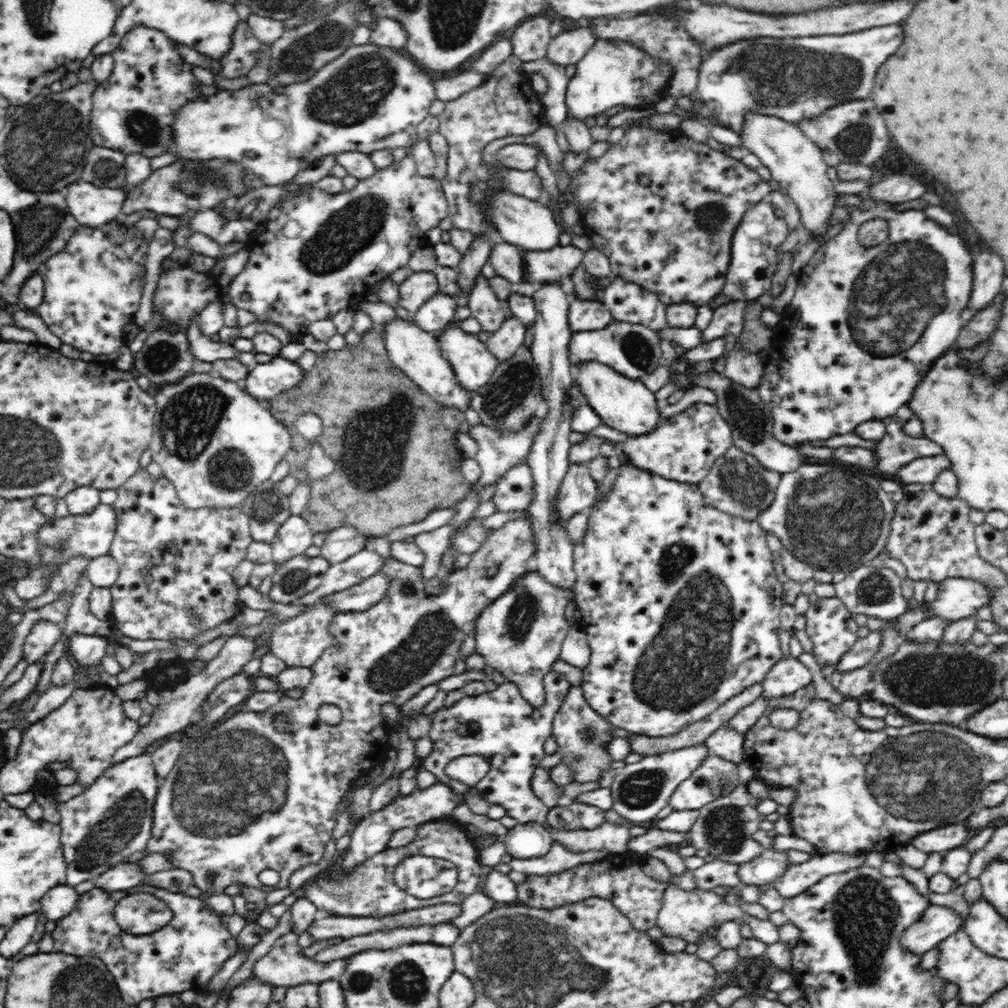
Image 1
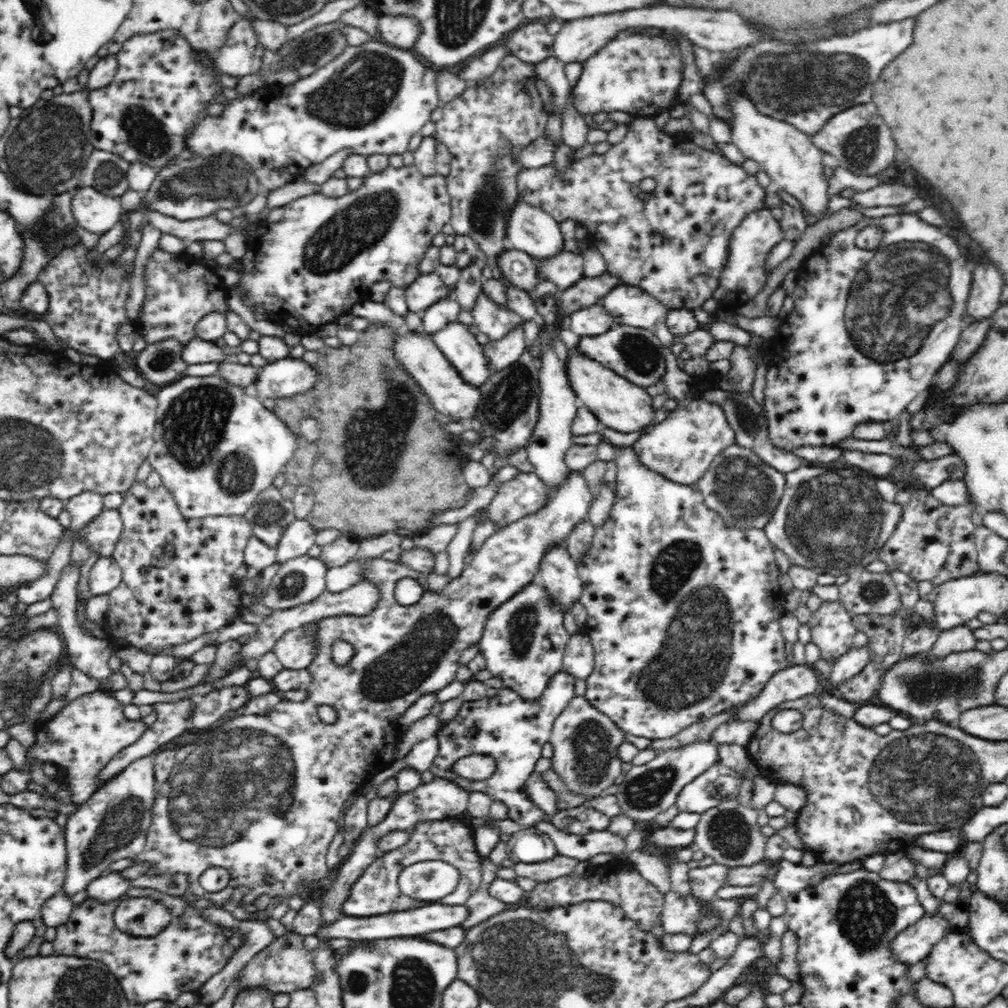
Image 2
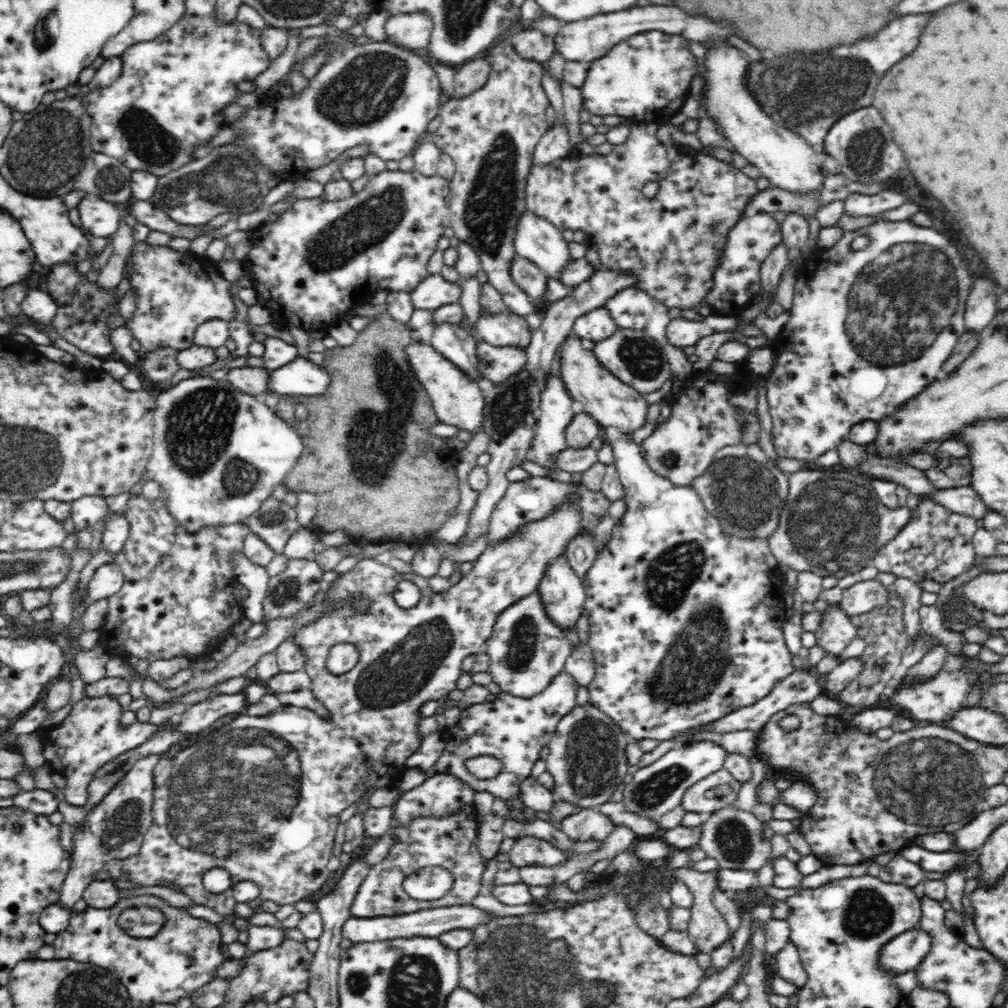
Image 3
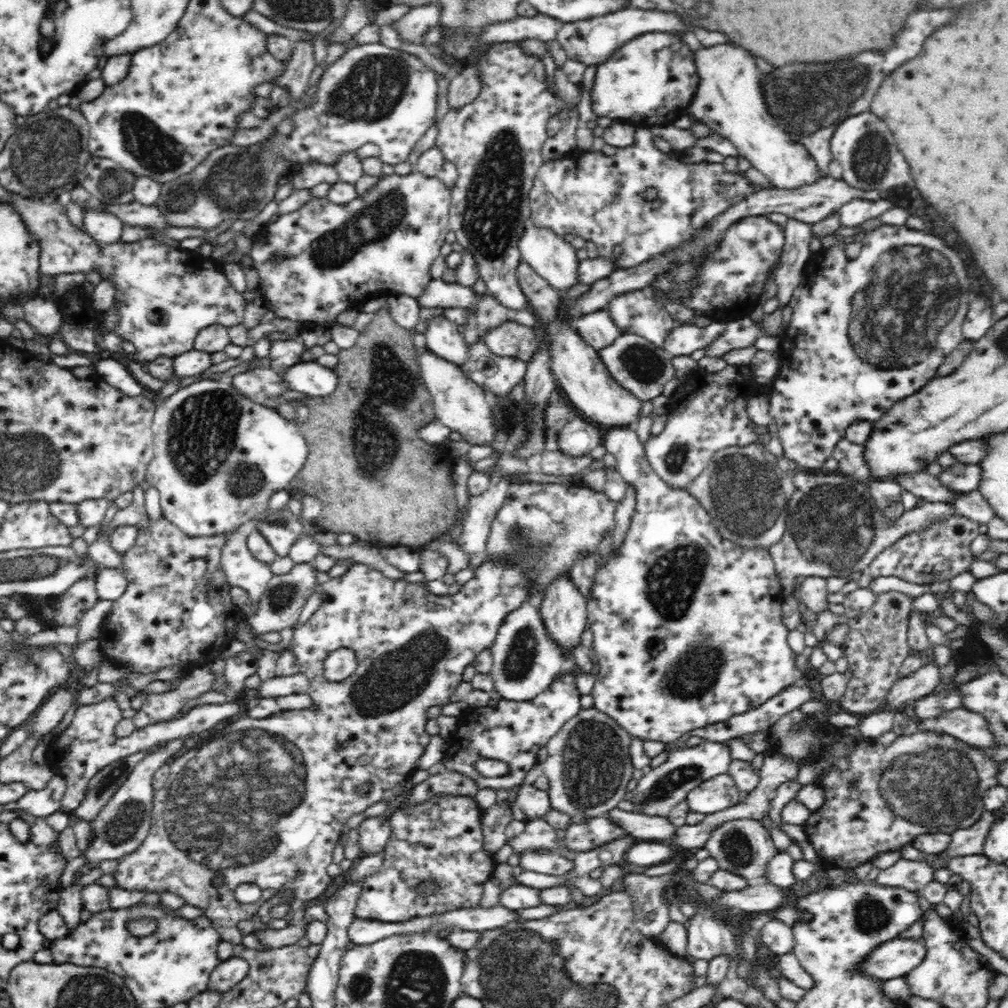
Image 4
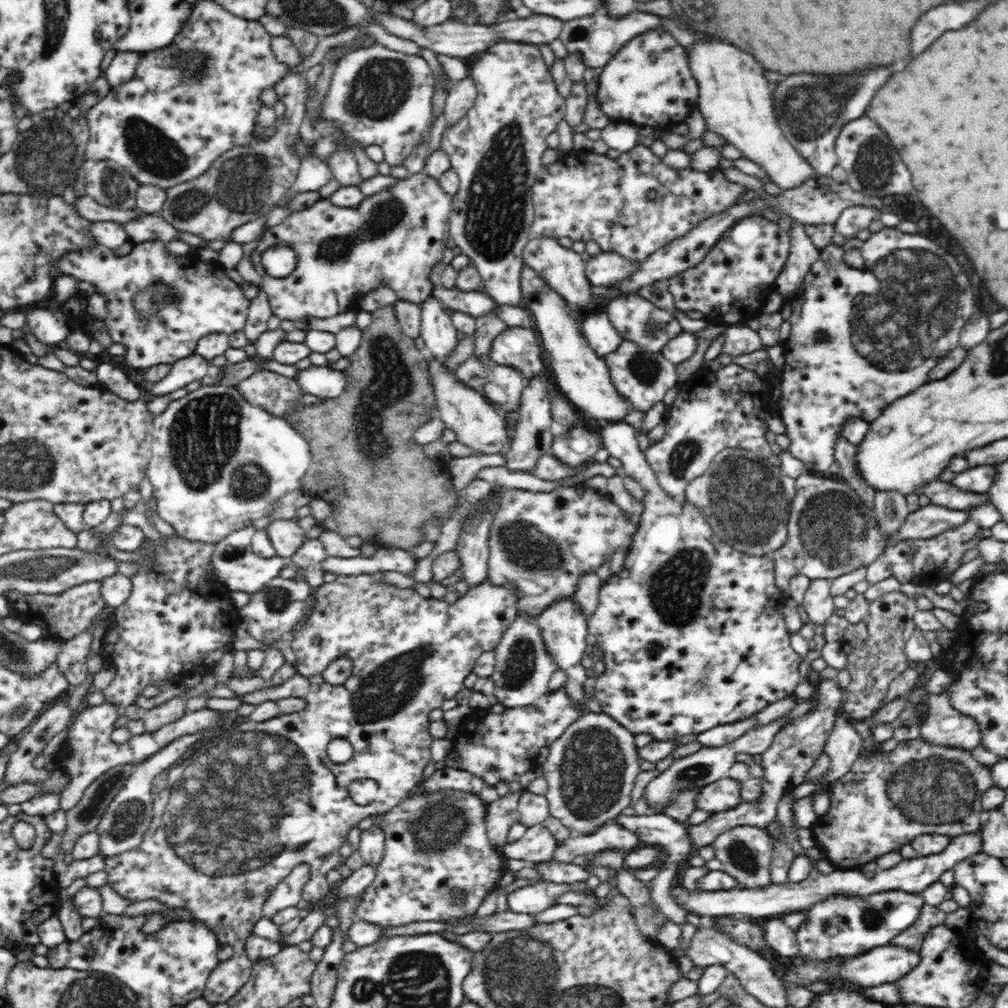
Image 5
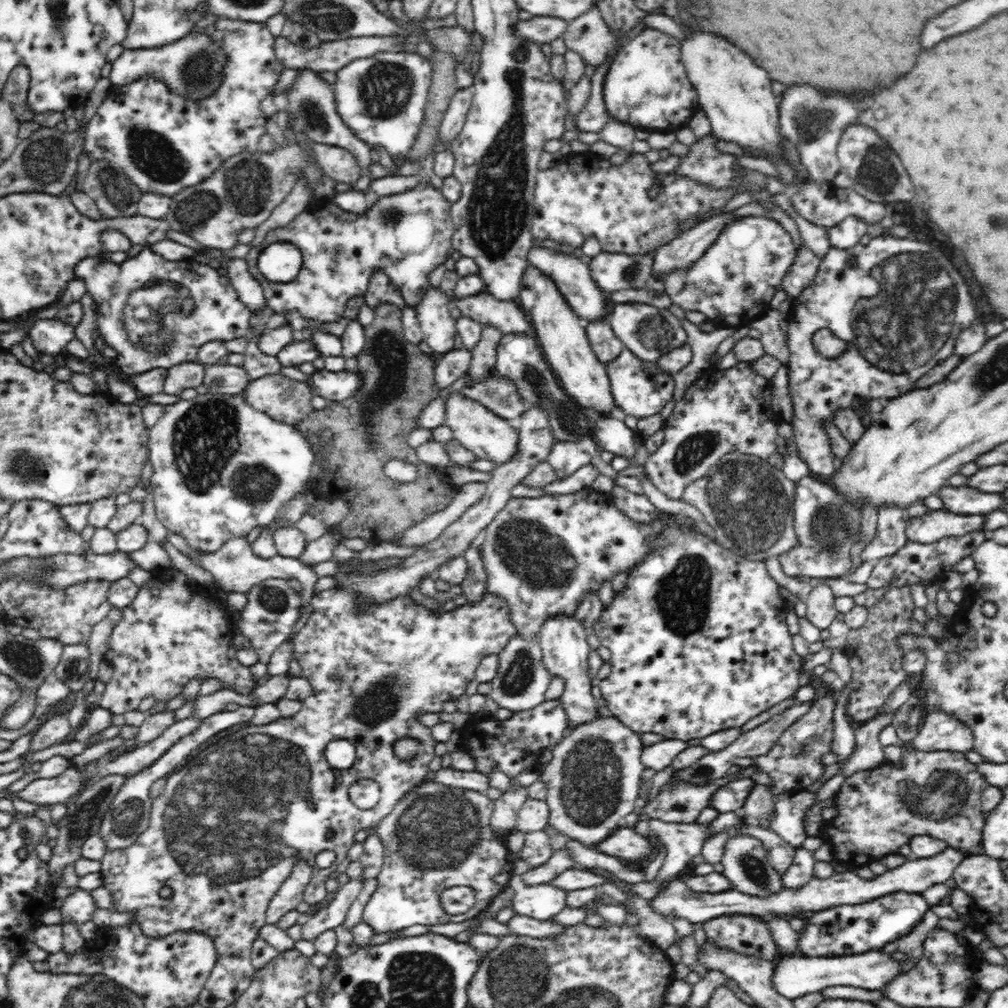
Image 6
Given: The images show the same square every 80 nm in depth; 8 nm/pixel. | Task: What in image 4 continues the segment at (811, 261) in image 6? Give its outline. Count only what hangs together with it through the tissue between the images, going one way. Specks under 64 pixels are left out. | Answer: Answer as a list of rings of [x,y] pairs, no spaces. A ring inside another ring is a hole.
[[[790,218],[782,228],[785,242],[781,262],[775,272],[775,283],[778,287],[776,298],[780,306],[784,307],[792,300],[794,289],[802,281],[804,269],[813,256],[813,253],[810,253],[813,232],[810,224],[794,218]]]

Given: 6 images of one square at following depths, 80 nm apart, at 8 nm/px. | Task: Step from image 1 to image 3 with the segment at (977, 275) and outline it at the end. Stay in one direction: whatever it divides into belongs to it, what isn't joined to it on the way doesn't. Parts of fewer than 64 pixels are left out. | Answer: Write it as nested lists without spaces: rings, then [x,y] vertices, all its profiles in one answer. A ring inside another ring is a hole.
[[[978,278],[965,306],[965,330],[982,332],[996,316],[996,286],[990,280]]]

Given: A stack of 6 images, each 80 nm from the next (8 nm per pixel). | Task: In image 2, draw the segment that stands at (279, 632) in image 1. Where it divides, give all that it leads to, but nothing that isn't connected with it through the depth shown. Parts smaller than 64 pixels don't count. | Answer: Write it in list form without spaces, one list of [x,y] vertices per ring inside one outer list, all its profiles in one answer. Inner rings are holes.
[[[316,622],[289,631],[277,641],[272,652],[284,669],[302,670],[310,666],[316,656],[314,630],[316,630]]]

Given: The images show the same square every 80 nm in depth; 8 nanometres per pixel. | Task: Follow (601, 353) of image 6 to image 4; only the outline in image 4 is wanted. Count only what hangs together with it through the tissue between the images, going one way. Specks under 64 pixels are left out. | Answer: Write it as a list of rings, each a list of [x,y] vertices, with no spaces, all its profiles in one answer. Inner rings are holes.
[[[606,309],[582,315],[572,325],[585,342],[597,351],[610,346],[622,333]]]

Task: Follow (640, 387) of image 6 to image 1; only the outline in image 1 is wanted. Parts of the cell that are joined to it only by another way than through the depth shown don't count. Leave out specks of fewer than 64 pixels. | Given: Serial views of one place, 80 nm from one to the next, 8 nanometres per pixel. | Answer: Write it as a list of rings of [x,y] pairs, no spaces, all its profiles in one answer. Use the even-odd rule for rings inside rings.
[[[614,320],[602,330],[572,332],[567,352],[572,365],[578,366],[585,362],[598,361],[616,370],[620,375],[640,381],[644,381],[658,366],[667,365],[667,360],[662,354],[660,337],[651,328]]]

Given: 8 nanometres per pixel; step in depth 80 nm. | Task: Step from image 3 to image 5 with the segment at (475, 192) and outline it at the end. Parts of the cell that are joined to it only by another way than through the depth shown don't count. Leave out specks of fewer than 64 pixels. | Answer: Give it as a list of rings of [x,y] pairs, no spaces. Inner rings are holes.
[[[505,41],[494,43],[490,48],[478,54],[480,60],[474,64],[471,77],[476,83],[476,91],[478,96],[474,102],[474,106],[468,109],[468,113],[462,121],[455,124],[454,127],[447,126],[442,136],[442,144],[440,150],[446,152],[451,161],[451,168],[459,177],[458,192],[452,196],[452,204],[449,214],[449,234],[456,247],[461,248],[461,253],[469,256],[471,262],[478,269],[484,291],[490,295],[499,305],[521,306],[522,289],[521,289],[521,272],[523,262],[522,252],[524,246],[530,238],[532,238],[531,225],[534,218],[534,207],[532,204],[532,186],[536,182],[538,174],[542,168],[542,156],[547,150],[546,138],[553,132],[557,132],[558,124],[562,119],[565,119],[566,100],[559,94],[557,85],[554,83],[553,76],[550,73],[551,68],[544,63],[544,58],[540,53],[538,46],[527,46],[521,42]]]

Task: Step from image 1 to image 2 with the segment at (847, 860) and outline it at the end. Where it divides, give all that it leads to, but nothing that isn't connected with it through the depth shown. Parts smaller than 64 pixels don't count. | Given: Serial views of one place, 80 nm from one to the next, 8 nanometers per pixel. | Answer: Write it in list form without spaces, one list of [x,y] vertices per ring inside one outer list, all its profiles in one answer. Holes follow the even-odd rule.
[[[818,858],[812,866],[794,864],[788,860],[781,859],[777,866],[776,874],[773,876],[773,884],[778,892],[787,894],[804,890],[817,877],[819,872],[834,870],[843,864],[839,862],[824,862]]]

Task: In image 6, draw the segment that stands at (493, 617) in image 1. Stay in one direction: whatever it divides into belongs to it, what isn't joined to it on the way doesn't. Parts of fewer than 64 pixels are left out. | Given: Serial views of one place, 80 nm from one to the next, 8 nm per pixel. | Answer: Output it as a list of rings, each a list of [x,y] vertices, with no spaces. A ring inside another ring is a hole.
[[[516,632],[507,642],[507,646],[499,652],[498,674],[490,680],[492,690],[489,698],[500,708],[514,712],[531,710],[545,702],[544,694],[548,692],[551,676],[544,665],[545,656],[537,638],[525,638]]]

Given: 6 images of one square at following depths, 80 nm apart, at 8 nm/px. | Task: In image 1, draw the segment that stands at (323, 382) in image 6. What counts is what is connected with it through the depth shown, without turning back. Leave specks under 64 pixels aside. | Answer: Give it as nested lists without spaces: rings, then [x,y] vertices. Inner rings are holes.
[[[274,357],[270,362],[256,363],[250,367],[247,378],[241,384],[248,395],[259,401],[270,401],[280,392],[298,386],[305,374],[296,361]]]

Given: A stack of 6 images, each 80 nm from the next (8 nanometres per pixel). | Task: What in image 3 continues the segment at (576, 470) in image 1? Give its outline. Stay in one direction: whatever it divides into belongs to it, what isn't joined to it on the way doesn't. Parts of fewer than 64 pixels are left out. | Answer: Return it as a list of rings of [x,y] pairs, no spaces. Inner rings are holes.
[[[570,492],[570,500],[562,502],[560,506],[556,506],[554,510],[547,515],[546,518],[540,518],[536,522],[526,522],[514,532],[510,534],[510,538],[499,539],[498,542],[492,542],[488,544],[483,553],[473,562],[474,568],[462,576],[458,583],[451,586],[447,592],[435,593],[430,589],[428,580],[419,576],[418,574],[398,574],[396,570],[393,570],[386,561],[380,558],[375,559],[362,559],[352,570],[343,574],[335,582],[325,585],[326,599],[332,603],[332,608],[322,614],[316,622],[310,622],[308,625],[298,628],[292,638],[296,641],[296,645],[300,648],[300,651],[304,653],[305,663],[303,670],[306,671],[311,678],[311,687],[309,688],[316,699],[328,709],[330,716],[328,718],[320,718],[312,710],[302,709],[294,706],[280,706],[277,710],[274,710],[270,715],[267,716],[247,716],[242,713],[242,716],[238,716],[233,721],[233,714],[228,714],[217,720],[214,725],[201,734],[204,738],[200,738],[200,742],[194,742],[191,746],[186,746],[185,749],[178,750],[177,754],[173,757],[173,775],[167,780],[166,785],[158,786],[154,789],[152,816],[153,823],[152,829],[149,835],[143,838],[140,854],[126,858],[124,861],[119,862],[118,866],[124,872],[124,878],[127,878],[129,882],[133,882],[135,886],[173,886],[173,888],[179,888],[181,892],[184,892],[186,896],[189,896],[193,904],[202,904],[202,906],[208,906],[212,910],[216,910],[218,914],[222,916],[230,916],[235,919],[237,917],[234,912],[234,906],[236,901],[233,898],[233,889],[229,888],[224,892],[212,893],[205,888],[202,888],[202,876],[205,872],[213,867],[224,868],[228,871],[231,876],[231,884],[238,884],[242,881],[252,881],[260,887],[260,896],[252,902],[248,902],[248,906],[253,909],[260,907],[262,902],[266,900],[272,900],[278,904],[293,904],[298,900],[304,900],[308,898],[310,894],[314,894],[316,890],[320,890],[324,886],[324,882],[328,880],[328,874],[330,871],[328,861],[333,854],[333,842],[334,836],[338,827],[341,825],[340,814],[350,806],[354,804],[356,800],[360,800],[368,788],[384,788],[385,786],[396,786],[397,778],[399,774],[406,768],[406,760],[418,750],[420,742],[424,736],[420,735],[418,726],[421,724],[420,708],[424,703],[428,701],[438,701],[440,698],[446,698],[448,692],[452,692],[456,688],[456,682],[462,674],[462,662],[467,656],[478,655],[483,652],[484,646],[488,639],[491,638],[492,630],[494,629],[495,620],[498,616],[506,610],[507,607],[513,606],[520,599],[527,598],[532,591],[539,589],[539,583],[543,580],[544,572],[548,568],[550,563],[556,556],[563,554],[568,542],[577,536],[581,530],[581,501],[580,494],[573,494]],[[403,580],[412,580],[420,593],[422,598],[420,602],[414,606],[414,608],[401,608],[396,604],[394,600],[394,594],[400,582]],[[353,597],[364,597],[370,601],[370,606],[366,612],[357,612],[357,610],[351,610],[347,608],[345,601],[352,599]],[[348,643],[354,645],[359,653],[359,659],[356,666],[346,672],[346,674],[334,675],[328,672],[326,668],[326,659],[329,656],[329,651],[336,646],[336,644]]]

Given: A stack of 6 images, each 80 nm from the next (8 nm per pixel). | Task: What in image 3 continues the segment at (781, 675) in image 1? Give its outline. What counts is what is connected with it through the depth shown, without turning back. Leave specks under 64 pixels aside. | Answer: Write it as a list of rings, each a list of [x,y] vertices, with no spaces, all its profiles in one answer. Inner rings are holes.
[[[795,669],[794,673],[790,674],[790,676],[782,678],[782,680],[770,690],[770,694],[766,694],[765,697],[762,697],[762,700],[758,700],[754,705],[740,708],[735,712],[730,712],[727,716],[715,722],[702,725],[701,730],[706,732],[718,732],[718,734],[736,732],[736,730],[752,730],[752,732],[757,733],[758,730],[762,730],[762,727],[766,726],[770,718],[782,715],[790,706],[800,703],[810,703],[822,692],[817,676],[812,673],[810,674],[808,669]]]

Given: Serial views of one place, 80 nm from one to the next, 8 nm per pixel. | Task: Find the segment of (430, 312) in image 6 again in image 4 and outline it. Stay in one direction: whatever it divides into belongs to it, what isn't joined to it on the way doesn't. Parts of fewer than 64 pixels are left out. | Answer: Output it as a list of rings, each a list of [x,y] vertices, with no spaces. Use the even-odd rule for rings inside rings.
[[[444,315],[434,316],[428,320],[424,336],[428,350],[458,366],[464,366],[470,358],[470,346],[464,343],[463,335],[457,328],[458,325]]]

